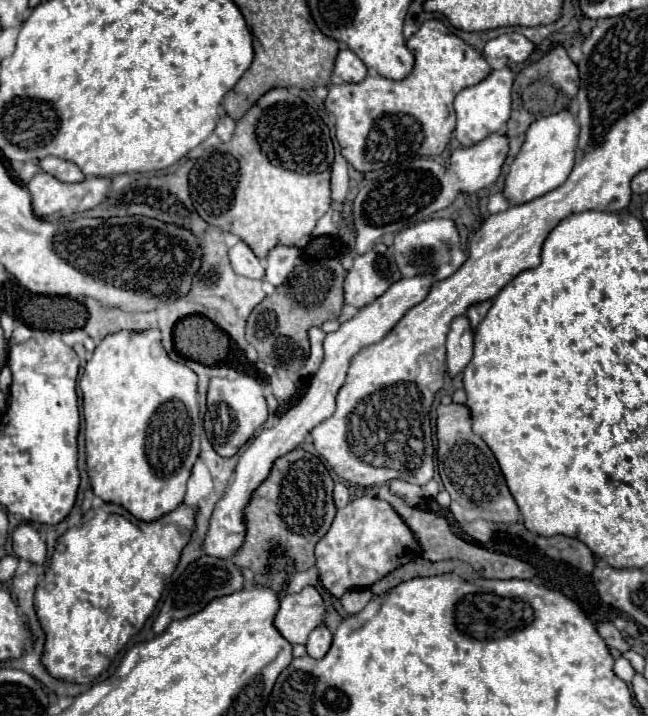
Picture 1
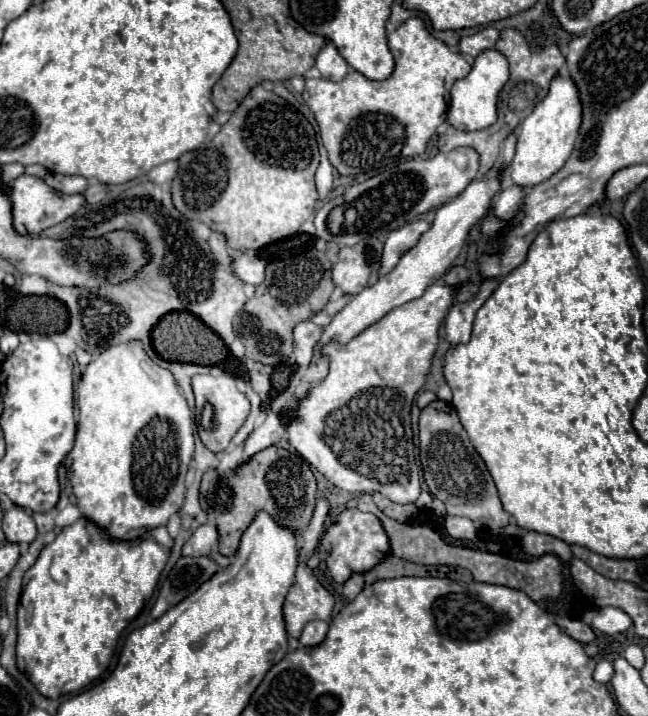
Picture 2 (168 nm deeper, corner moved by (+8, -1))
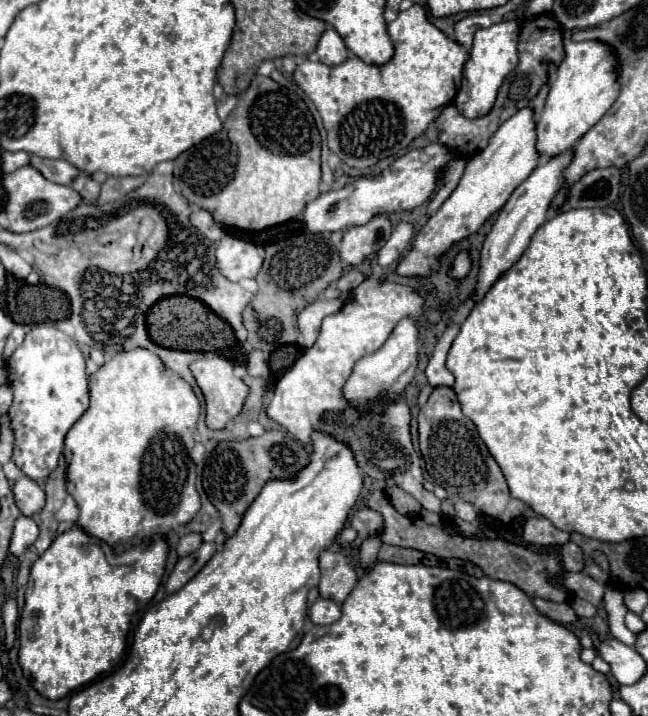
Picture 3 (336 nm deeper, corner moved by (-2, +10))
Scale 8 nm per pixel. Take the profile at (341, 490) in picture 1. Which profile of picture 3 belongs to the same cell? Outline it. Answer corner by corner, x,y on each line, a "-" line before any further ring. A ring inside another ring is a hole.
324,550
320,554
320,570
320,596
342,604
358,580
356,568
342,552

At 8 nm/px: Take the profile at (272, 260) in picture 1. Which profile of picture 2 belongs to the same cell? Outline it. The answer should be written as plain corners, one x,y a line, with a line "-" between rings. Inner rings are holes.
254,251
234,253
234,275
238,275
244,283
260,285
264,283
266,260
256,255

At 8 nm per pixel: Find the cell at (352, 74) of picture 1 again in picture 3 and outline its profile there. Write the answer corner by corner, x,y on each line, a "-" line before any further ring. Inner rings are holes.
328,28
320,36
320,40
318,40
316,54
318,54
318,58
320,58
322,64
336,66
336,64
342,64
348,58
348,48
344,46
342,38
338,36
338,32
334,28

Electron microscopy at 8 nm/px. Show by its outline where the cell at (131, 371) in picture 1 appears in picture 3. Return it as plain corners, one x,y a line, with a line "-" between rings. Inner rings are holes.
146,348
120,352
94,372
90,376
90,406
64,440
72,452
66,490
80,508
76,524
114,552
124,552
152,534
168,538
172,530
188,524
200,510
196,472
190,458
198,416
200,402
190,384
176,374
166,374
162,360

